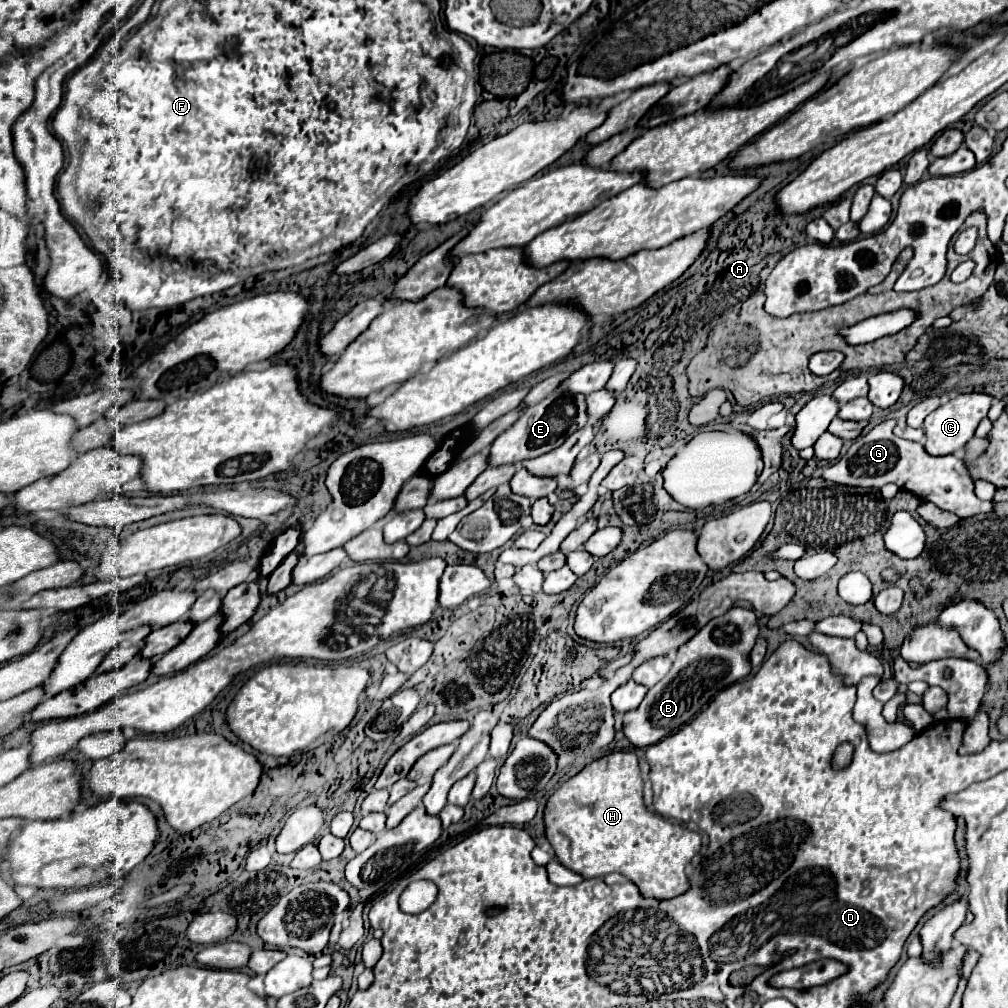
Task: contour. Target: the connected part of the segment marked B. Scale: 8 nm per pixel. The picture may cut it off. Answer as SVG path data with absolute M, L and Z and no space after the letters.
M734 607L722 617L708 621L700 633L692 637L690 643L678 649L676 661L668 675L648 689L642 705L624 715L624 735L636 747L648 747L656 741L676 733L680 727L688 725L712 697L724 687L744 679L750 673L750 649L758 637L758 619L752 611Z

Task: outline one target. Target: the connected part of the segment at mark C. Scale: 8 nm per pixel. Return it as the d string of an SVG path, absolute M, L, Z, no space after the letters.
M964 393L964 395L956 395L952 401L938 407L934 413L930 413L926 421L922 423L922 429L926 433L926 443L924 443L926 453L932 457L944 457L944 455L954 455L960 449L964 449L966 443L974 437L978 423L986 417L990 403L992 403L990 395Z

